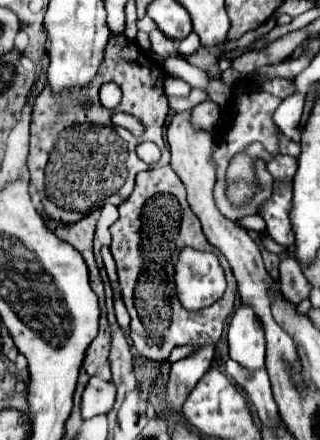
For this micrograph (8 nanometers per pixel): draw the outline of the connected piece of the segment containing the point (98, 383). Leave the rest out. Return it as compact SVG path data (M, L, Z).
M91 377L83 391L81 415L83 415L83 419L91 419L95 415L109 413L113 403L115 403L115 385L109 381Z

